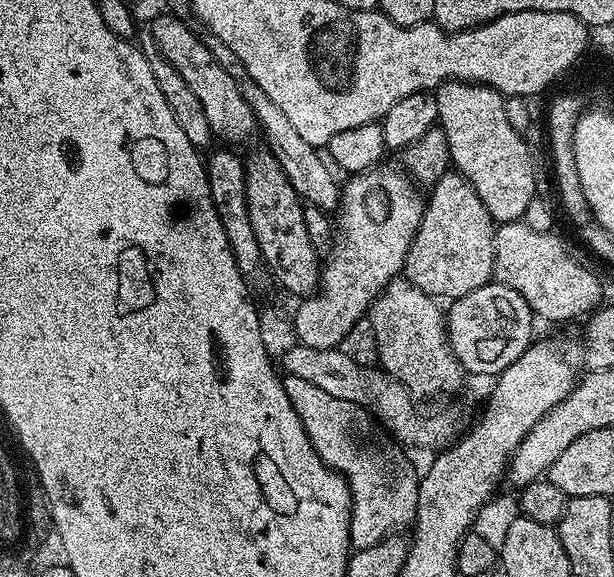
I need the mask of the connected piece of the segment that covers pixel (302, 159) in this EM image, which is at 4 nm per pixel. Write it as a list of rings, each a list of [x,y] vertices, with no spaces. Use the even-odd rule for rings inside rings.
[[[206,33],[203,41],[205,49],[211,52],[211,56],[215,56],[217,65],[222,66],[237,81],[241,95],[247,100],[253,117],[257,119],[259,134],[265,137],[265,142],[269,145],[266,146],[268,153],[275,156],[279,168],[283,168],[287,180],[291,180],[297,195],[310,206],[317,206],[326,212],[336,211],[341,200],[342,187],[339,185],[338,179],[333,177],[325,165],[319,161],[316,155],[318,147],[307,144],[307,140],[303,140],[303,136],[299,136],[299,132],[291,125],[291,120],[287,120],[287,115],[273,103],[271,96],[267,96],[267,92],[263,92],[263,88],[259,88],[259,84],[255,84],[255,80],[251,80],[247,68],[243,68],[243,64],[239,60],[239,56],[235,56],[235,52],[231,52],[231,48],[227,48],[227,44],[223,44],[223,40],[219,40],[211,33]]]

